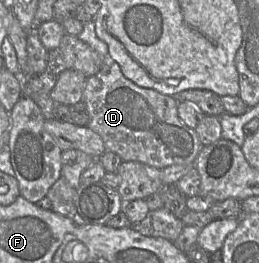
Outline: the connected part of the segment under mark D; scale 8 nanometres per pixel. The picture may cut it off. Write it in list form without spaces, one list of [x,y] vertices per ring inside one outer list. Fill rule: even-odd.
[[[110,61],[108,73],[98,72],[87,78],[82,101],[89,115],[88,127],[101,137],[106,151],[117,154],[124,162],[141,162],[158,169],[175,164],[193,164],[203,147],[195,130],[178,116],[178,102],[173,96],[137,86],[123,75],[115,61]]]

